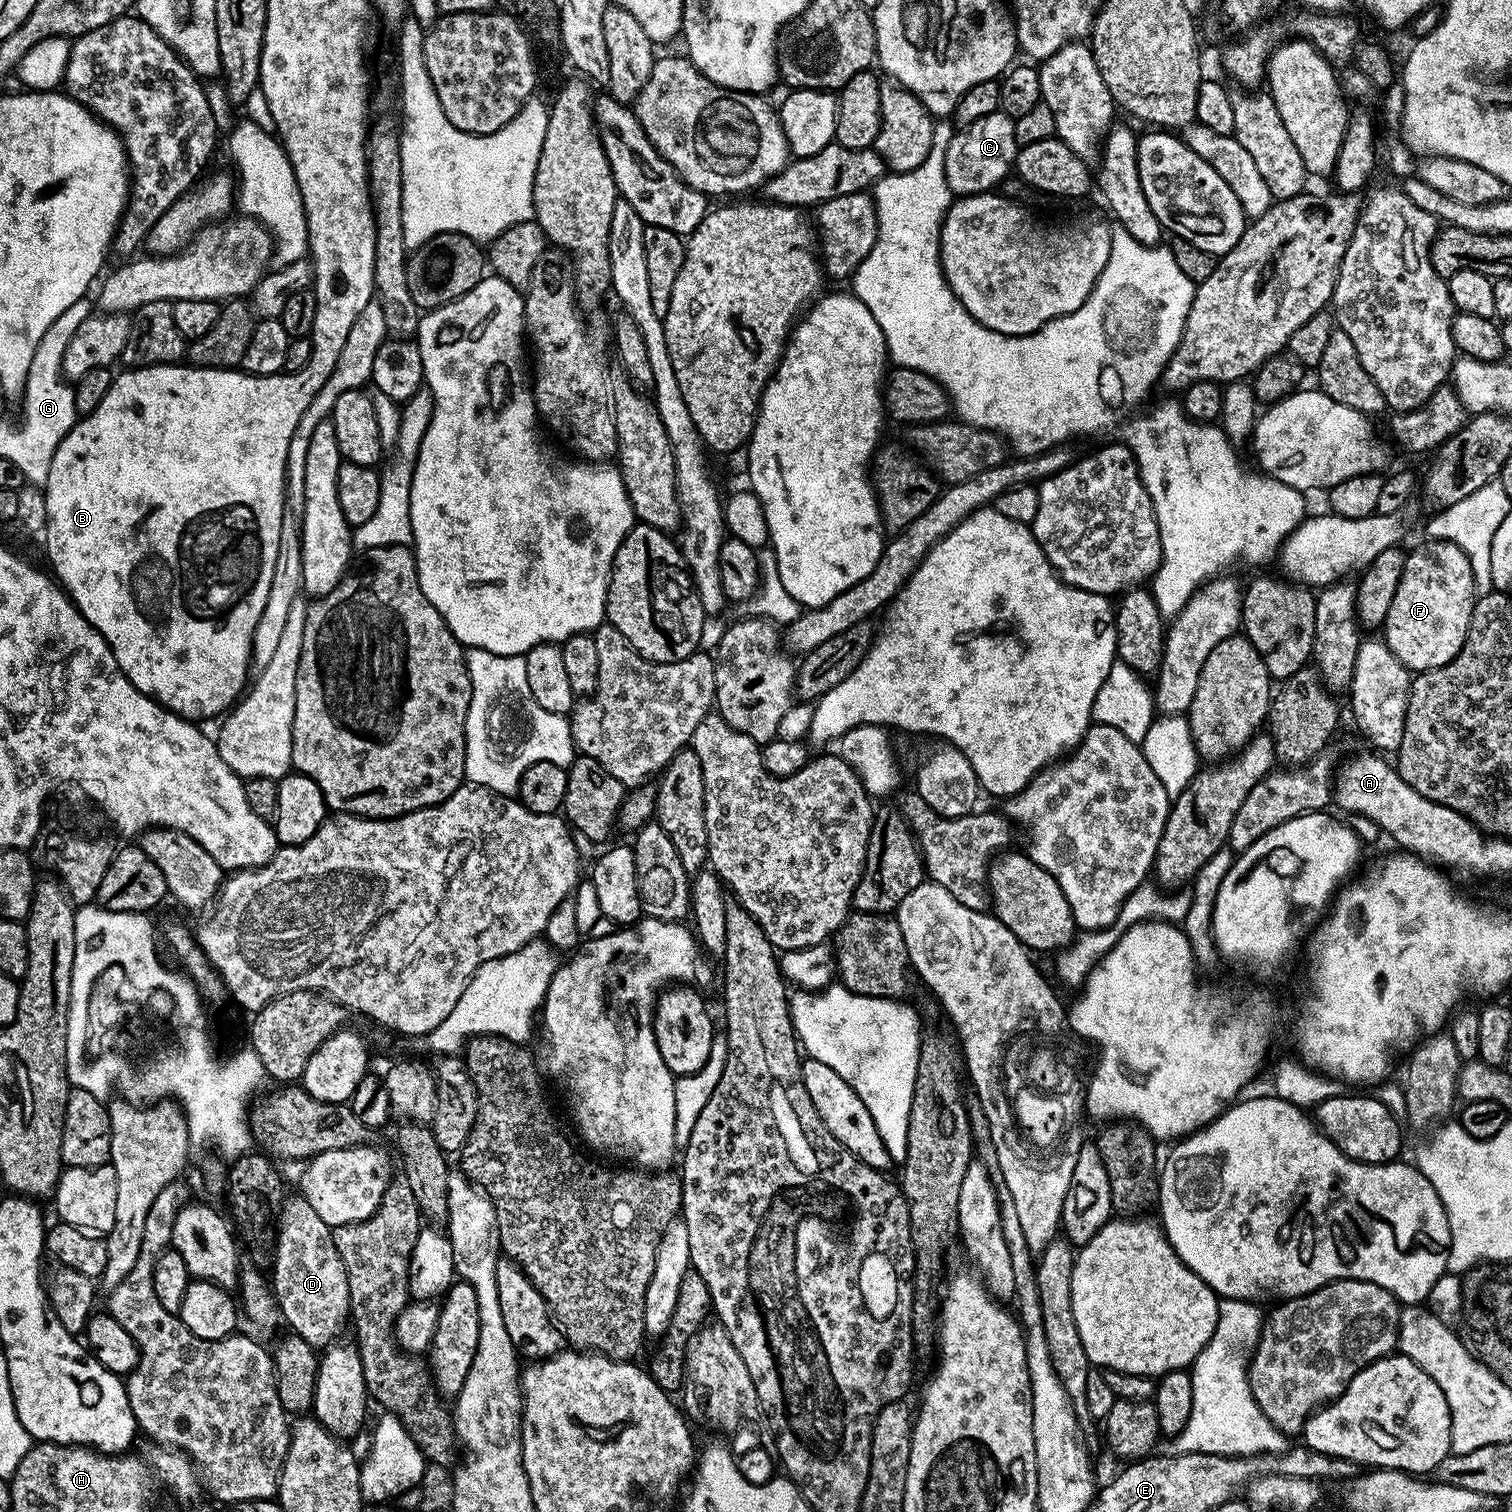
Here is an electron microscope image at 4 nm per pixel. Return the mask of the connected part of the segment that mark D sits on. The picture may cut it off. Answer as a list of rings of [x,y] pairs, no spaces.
[[[300,1194],[281,1203],[276,1216],[276,1246],[270,1265],[270,1290],[293,1335],[302,1338],[314,1350],[333,1343],[349,1319],[349,1278],[332,1240],[332,1228],[319,1218]]]

